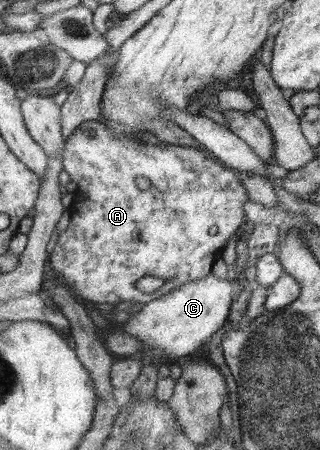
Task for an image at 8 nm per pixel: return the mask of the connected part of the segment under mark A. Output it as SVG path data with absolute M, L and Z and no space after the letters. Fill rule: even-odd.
M86 120L84 121L75 132L67 138L68 142L64 146L63 169L68 172L71 181L78 184L75 193L75 199L72 201L72 206L69 209L71 214L71 221L66 228L66 231L59 235L53 252L50 254L50 266L54 271L54 276L70 288L70 291L76 296L84 299L88 305L98 303L118 304L121 302L134 302L136 305L143 306L150 303L152 300L161 298L162 296L169 295L170 292L176 291L187 283L204 279L204 276L210 275L210 268L216 262L218 254L214 254L218 248L224 246L226 242L244 222L244 210L242 204L249 200L249 195L245 185L241 183L239 177L233 170L226 168L220 160L213 158L214 154L209 152L204 146L203 148L196 148L195 146L180 146L179 144L170 144L163 142L164 145L150 145L146 142L139 140L131 140L125 136L115 136L113 132L100 120ZM88 130L94 130L92 136ZM144 176L150 180L150 187L142 191L136 186L136 178ZM218 226L218 234L210 234L210 228ZM143 276L154 276L164 281L164 285L158 288L152 294L146 294L142 290L136 288L136 282Z

